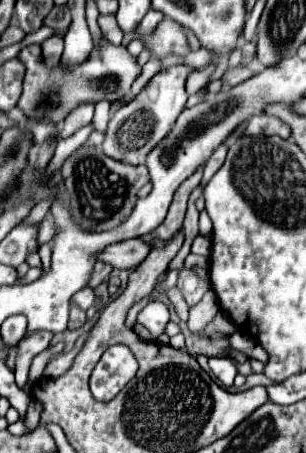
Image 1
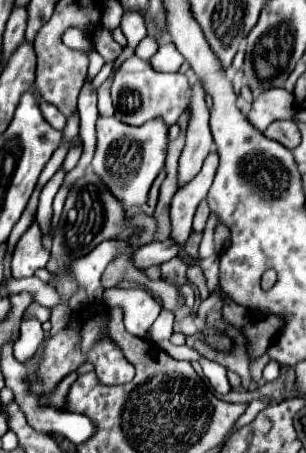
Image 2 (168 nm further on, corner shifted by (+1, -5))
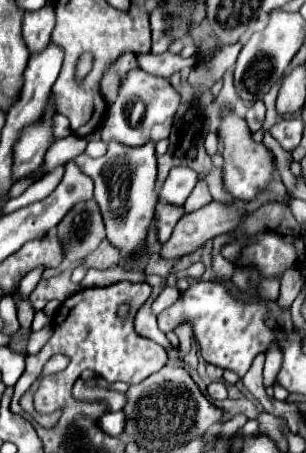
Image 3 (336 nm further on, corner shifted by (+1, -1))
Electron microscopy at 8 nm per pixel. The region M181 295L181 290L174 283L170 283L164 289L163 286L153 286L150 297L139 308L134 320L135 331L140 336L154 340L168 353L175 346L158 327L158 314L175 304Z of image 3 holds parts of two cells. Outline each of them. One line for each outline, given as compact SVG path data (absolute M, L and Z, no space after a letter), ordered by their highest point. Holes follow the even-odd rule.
M170 283L163 291L161 291L158 298L156 298L156 300L152 303L153 312L156 315L161 314L163 310L169 308L172 304L175 304L181 295L182 292L179 288L177 288L177 285Z
M153 286L150 297L144 302L143 306L139 308L134 320L135 331L144 338L150 338L160 344L168 353L174 346L167 338L166 333L158 327L158 315L153 312L152 303L163 291L163 286Z

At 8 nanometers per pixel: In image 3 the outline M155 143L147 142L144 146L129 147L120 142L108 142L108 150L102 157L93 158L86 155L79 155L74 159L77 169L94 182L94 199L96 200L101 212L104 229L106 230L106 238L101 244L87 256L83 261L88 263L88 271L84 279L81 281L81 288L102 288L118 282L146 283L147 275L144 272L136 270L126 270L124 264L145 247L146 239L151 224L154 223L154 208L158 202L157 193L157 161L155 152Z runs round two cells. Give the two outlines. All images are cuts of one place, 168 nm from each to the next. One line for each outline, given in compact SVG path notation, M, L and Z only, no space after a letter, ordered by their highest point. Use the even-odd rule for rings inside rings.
M108 142L108 150L102 157L79 155L74 159L77 169L94 182L94 199L103 218L106 239L119 250L121 266L145 247L149 229L154 223L154 208L158 202L155 146L152 142L139 147Z
M106 238L101 241L101 244L87 256L83 261L88 263L88 271L84 279L81 281L81 288L102 288L105 286L110 286L111 284L118 284L118 282L128 282L131 283L146 283L147 275L144 272L139 272L136 270L126 270L120 265L120 252L109 242Z

